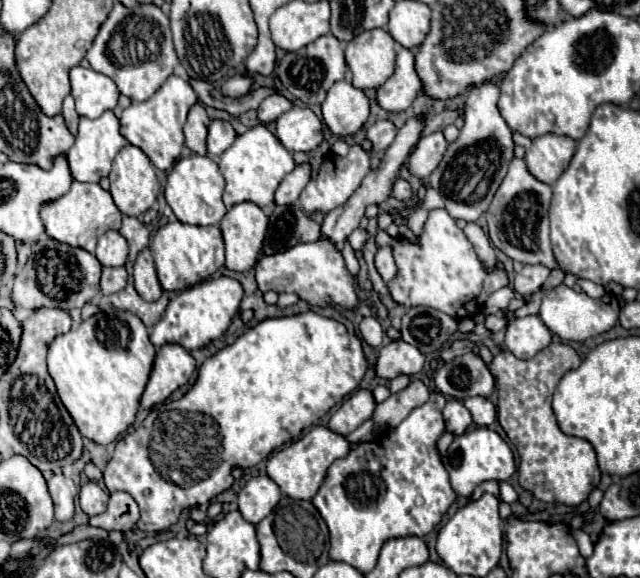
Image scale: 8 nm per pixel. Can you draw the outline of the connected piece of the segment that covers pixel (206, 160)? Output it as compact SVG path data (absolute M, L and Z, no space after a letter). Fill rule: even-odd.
M190 155L180 159L168 175L166 183L166 201L174 211L176 219L190 225L218 225L226 215L226 207L222 203L224 177L208 155Z

